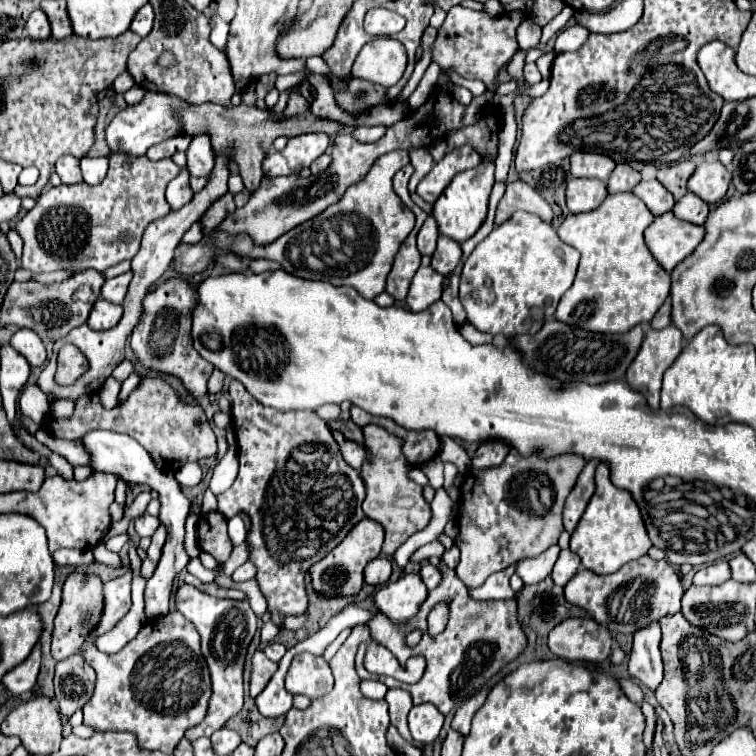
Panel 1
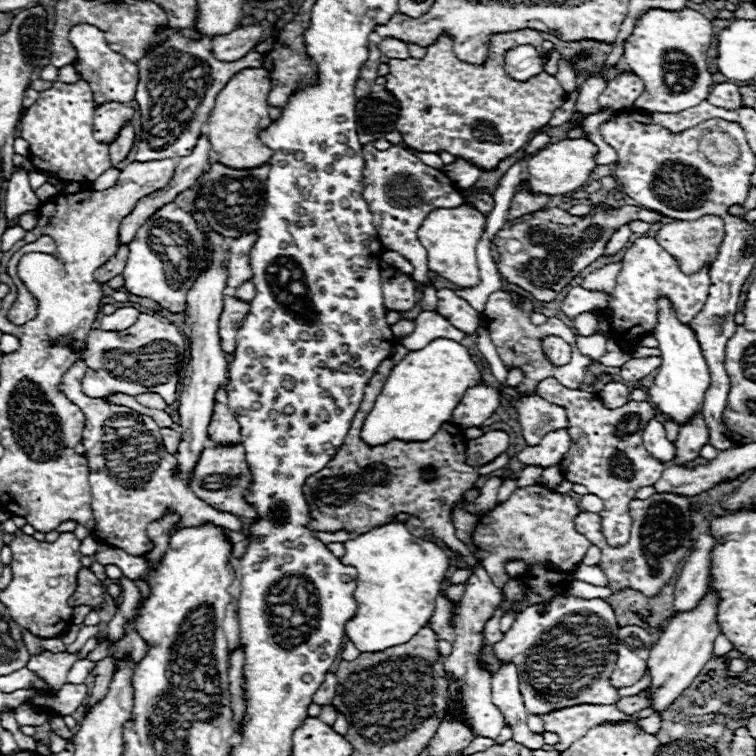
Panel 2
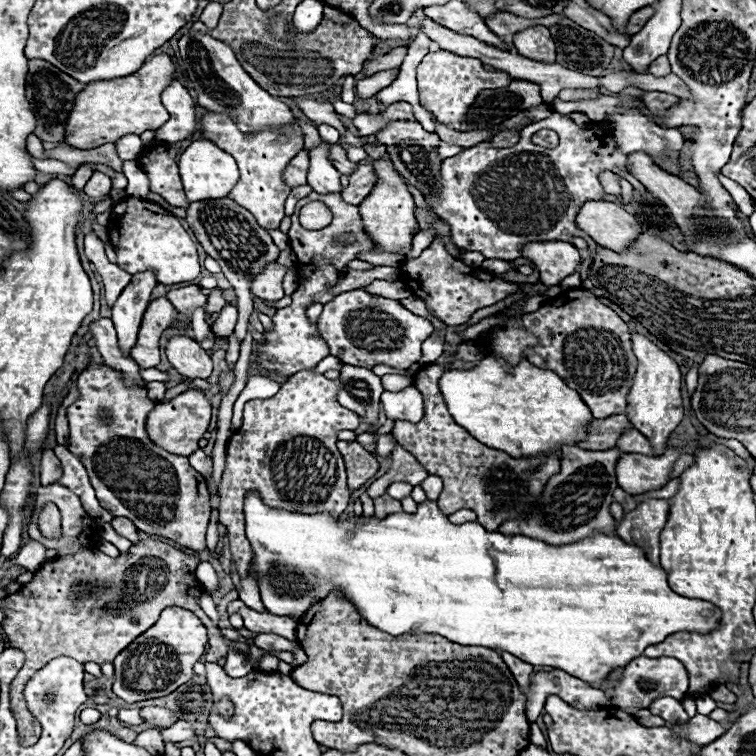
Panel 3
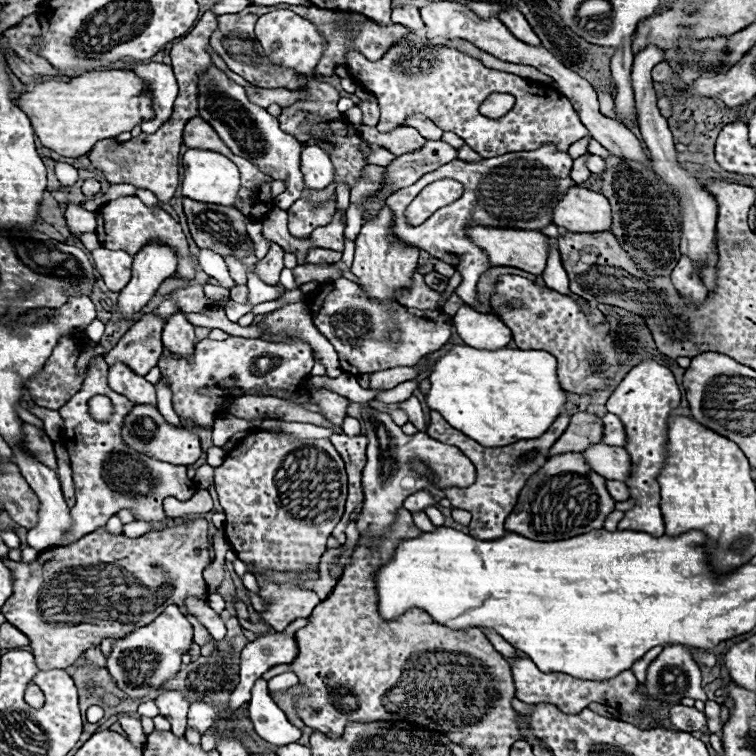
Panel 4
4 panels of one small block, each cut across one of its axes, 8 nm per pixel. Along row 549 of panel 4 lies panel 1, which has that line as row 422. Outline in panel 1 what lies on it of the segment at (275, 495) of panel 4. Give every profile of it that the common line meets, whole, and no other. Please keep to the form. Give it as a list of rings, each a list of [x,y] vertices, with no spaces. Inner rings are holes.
[[[236,380],[230,384],[230,398],[240,472],[236,482],[218,496],[218,512],[224,516],[236,516],[238,512],[250,516],[252,526],[246,538],[250,548],[248,562],[256,566],[256,582],[268,602],[270,620],[278,628],[284,628],[286,616],[298,616],[308,608],[304,576],[310,566],[322,560],[322,556],[340,542],[336,538],[344,538],[344,534],[364,518],[360,508],[364,500],[364,484],[358,470],[344,462],[328,424],[316,412],[280,412],[266,408]]]

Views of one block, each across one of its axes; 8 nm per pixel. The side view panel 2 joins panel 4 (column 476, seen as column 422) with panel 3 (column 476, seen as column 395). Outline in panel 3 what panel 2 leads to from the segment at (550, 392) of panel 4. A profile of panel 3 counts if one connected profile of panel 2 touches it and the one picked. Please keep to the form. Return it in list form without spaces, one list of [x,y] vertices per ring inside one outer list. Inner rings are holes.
[[[482,358],[480,364],[470,370],[448,370],[440,380],[440,390],[456,424],[466,428],[484,446],[502,450],[512,458],[530,458],[538,454],[550,454],[552,450],[560,454],[562,446],[576,446],[578,442],[586,440],[588,426],[594,420],[580,394],[568,388],[558,374],[536,368],[528,360],[522,360],[512,370],[506,370],[502,360]]]

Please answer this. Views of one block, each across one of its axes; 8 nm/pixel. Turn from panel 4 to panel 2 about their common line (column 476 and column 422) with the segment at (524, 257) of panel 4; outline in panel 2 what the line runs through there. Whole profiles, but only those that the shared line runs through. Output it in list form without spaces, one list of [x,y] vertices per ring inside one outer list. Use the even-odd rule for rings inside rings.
[[[462,204],[458,208],[438,208],[426,216],[418,230],[420,244],[428,250],[428,268],[462,288],[472,288],[480,282],[478,262],[476,262],[476,244],[484,232],[486,216],[478,210]]]

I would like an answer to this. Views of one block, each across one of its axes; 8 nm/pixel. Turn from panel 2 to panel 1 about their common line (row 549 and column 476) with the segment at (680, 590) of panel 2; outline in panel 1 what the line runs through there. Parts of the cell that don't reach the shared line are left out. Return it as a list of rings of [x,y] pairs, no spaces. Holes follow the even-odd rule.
[[[480,690],[478,694],[474,694],[472,698],[468,698],[468,700],[456,710],[456,714],[454,714],[454,718],[452,718],[452,730],[460,732],[462,736],[468,736],[468,734],[470,734],[470,722],[472,722],[472,718],[474,718],[474,714],[478,712],[478,708],[484,704],[486,694],[488,694],[486,690]]]

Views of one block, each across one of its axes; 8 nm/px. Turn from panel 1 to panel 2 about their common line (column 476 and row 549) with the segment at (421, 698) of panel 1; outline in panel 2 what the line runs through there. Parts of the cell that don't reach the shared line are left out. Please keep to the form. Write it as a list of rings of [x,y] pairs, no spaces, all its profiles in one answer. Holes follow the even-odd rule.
[[[654,494],[648,500],[632,500],[630,516],[632,516],[632,536],[628,544],[622,548],[612,548],[606,544],[606,538],[602,534],[602,518],[598,514],[580,512],[574,524],[580,534],[584,534],[594,546],[602,550],[598,566],[604,570],[612,592],[618,592],[622,588],[634,588],[638,592],[644,592],[646,596],[654,596],[656,590],[660,590],[664,584],[672,580],[678,564],[692,548],[690,502],[686,496]]]

